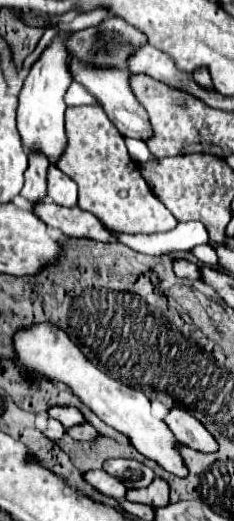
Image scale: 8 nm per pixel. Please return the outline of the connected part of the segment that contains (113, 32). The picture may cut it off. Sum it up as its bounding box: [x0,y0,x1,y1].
[74,16,148,68]

